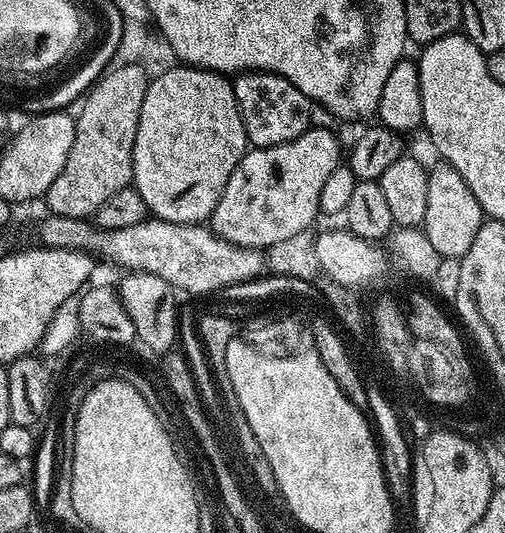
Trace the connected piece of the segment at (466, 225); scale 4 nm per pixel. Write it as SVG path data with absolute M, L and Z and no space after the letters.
M438 163L430 165L427 173L429 190L421 227L429 242L433 242L433 250L437 250L440 257L458 258L467 253L469 246L473 246L473 238L477 238L477 230L481 230L485 217L483 208L477 202L477 198L473 198L473 190L469 190L465 178L457 174L452 164Z

